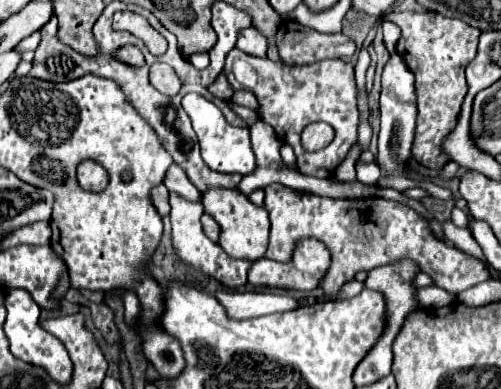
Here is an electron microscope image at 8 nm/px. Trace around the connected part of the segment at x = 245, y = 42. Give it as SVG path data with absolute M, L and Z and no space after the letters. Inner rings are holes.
M246 28L238 34L238 42L236 48L250 54L250 56L258 56L264 58L266 56L266 48L268 48L268 40L254 28Z

